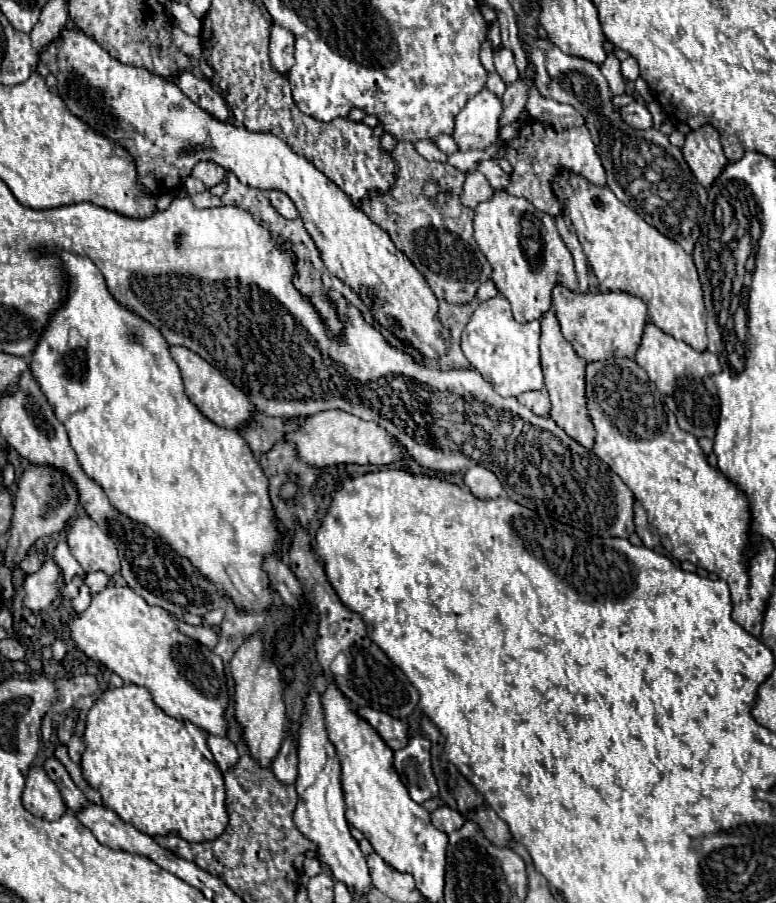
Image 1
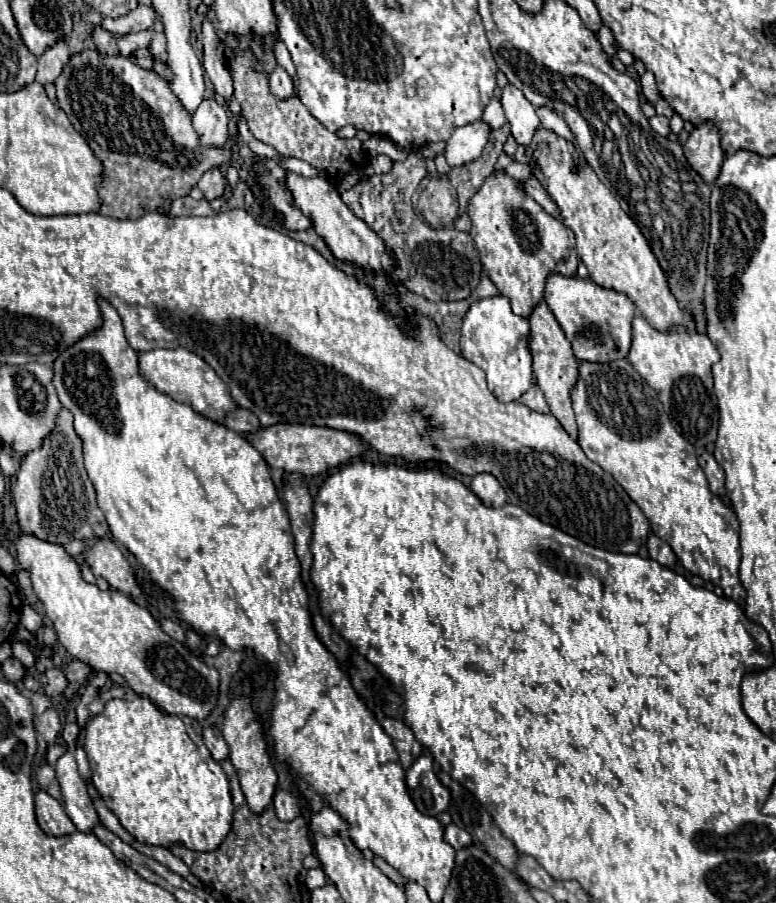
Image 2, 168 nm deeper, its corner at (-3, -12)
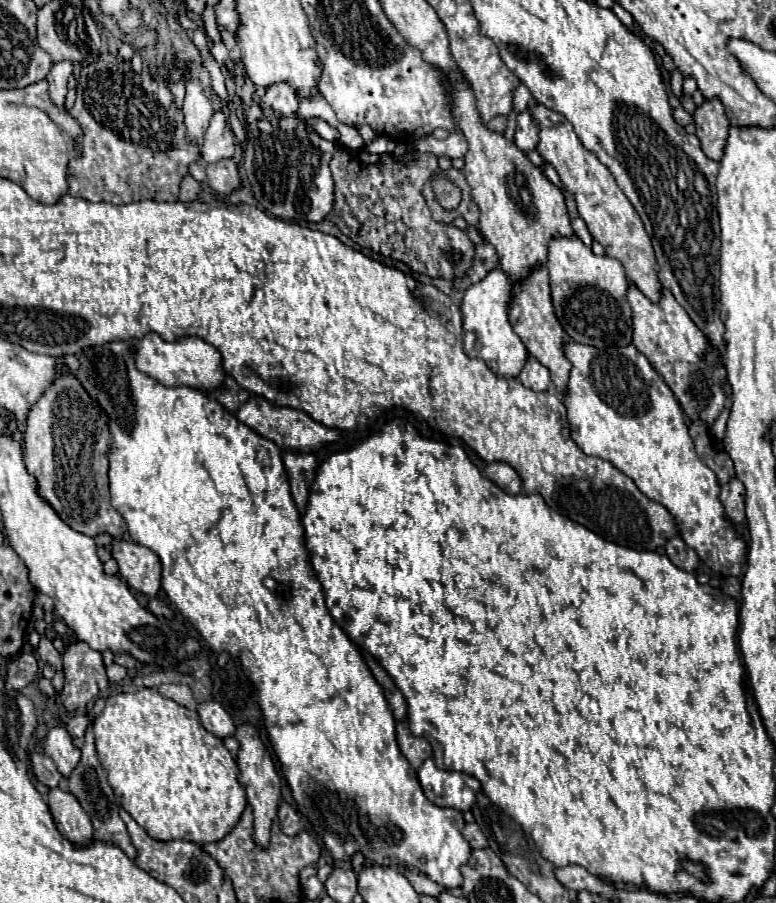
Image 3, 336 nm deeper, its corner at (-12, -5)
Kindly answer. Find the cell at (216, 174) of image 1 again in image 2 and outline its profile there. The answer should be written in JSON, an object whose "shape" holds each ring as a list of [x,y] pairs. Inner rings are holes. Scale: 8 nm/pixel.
{"shape":[[[209,169],[197,183],[197,187],[203,191],[205,199],[207,201],[213,201],[217,197],[221,197],[225,193],[225,185],[227,185],[227,179],[223,175],[221,169]]]}

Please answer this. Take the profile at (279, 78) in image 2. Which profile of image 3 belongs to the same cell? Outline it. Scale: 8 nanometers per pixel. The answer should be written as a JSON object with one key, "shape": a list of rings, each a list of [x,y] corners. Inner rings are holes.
{"shape":[[[274,84],[260,98],[260,106],[270,108],[276,116],[292,116],[298,110],[298,104],[300,100],[288,84]]]}

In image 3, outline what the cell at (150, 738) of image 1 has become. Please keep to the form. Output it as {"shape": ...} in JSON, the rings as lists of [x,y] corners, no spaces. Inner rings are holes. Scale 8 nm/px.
{"shape":[[[144,688],[132,694],[118,694],[118,696],[108,696],[106,700],[106,708],[104,712],[96,718],[94,722],[94,736],[96,736],[96,750],[98,750],[98,758],[102,768],[108,774],[108,784],[112,786],[116,798],[120,800],[122,808],[154,838],[154,840],[188,840],[188,842],[196,842],[196,844],[206,844],[206,842],[218,842],[222,840],[240,820],[244,808],[246,808],[246,794],[242,784],[238,782],[237,764],[233,756],[226,750],[222,740],[216,738],[214,734],[207,732],[200,724],[198,714],[194,710],[188,710],[180,704],[176,704],[170,698],[164,698],[160,692]]]}

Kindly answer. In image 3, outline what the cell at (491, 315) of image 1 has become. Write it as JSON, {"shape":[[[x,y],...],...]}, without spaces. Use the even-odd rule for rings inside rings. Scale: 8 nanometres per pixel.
{"shape":[[[490,270],[480,282],[468,286],[468,290],[462,296],[462,326],[464,326],[464,350],[470,358],[484,360],[486,366],[496,374],[504,378],[516,378],[520,370],[526,364],[528,350],[518,338],[518,334],[512,330],[508,322],[508,304],[512,300],[510,296],[510,280],[500,270]]]}

